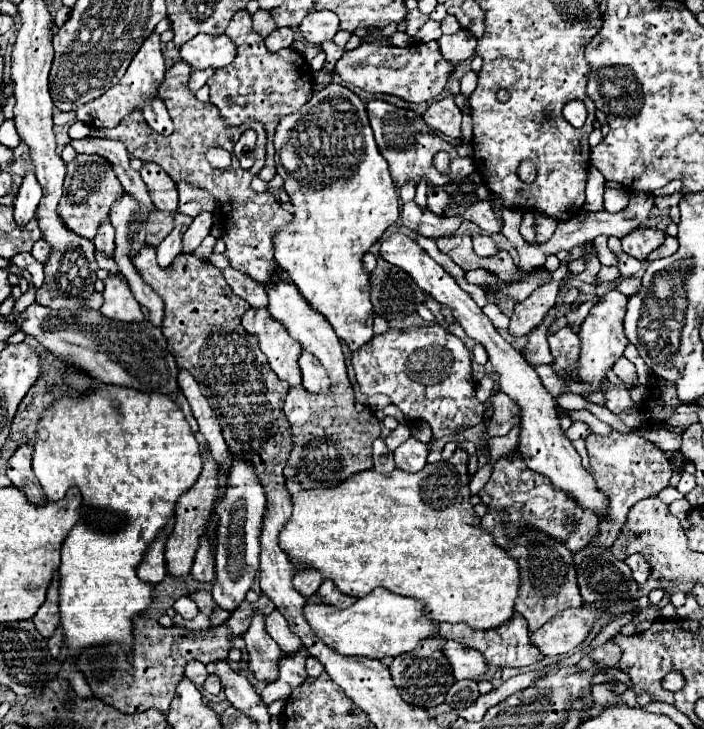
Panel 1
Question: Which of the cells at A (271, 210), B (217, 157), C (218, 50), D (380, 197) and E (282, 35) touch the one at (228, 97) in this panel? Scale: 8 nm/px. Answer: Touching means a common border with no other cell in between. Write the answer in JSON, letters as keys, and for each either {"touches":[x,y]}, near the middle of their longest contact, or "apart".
{"A":{"touches":[224,117]},"B":"apart","C":{"touches":[235,54]},"D":{"touches":[276,127]},"E":{"touches":[271,50]}}

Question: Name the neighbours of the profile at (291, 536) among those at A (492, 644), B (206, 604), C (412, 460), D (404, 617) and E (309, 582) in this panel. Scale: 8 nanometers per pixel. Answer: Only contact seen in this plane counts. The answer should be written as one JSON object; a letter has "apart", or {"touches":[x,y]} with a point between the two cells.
{"A":{"touches":[475,628]},"B":"apart","C":{"touches":[411,472]},"D":{"touches":[404,596]},"E":{"touches":[313,569]}}

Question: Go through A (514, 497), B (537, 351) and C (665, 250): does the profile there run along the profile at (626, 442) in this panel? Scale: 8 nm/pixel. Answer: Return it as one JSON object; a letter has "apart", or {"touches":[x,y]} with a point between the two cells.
{"A":{"touches":[598,531]},"B":"apart","C":"apart"}

